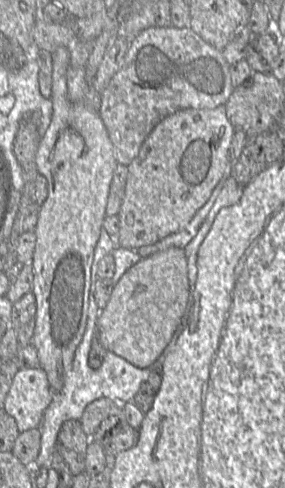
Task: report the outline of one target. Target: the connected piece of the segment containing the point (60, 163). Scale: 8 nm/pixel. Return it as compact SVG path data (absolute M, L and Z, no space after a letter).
M58 47L52 52L52 119L44 136L40 139L35 155L37 172L47 180L48 195L40 206L32 266L34 270L33 294L36 299L36 316L31 344L36 348L39 365L45 371L52 392L59 392L65 377L72 369L74 354L85 332L91 266L94 251L100 236L109 189L117 161L114 146L99 112L88 109L82 103L73 103L68 98L66 72L70 65L70 52L67 47Z

